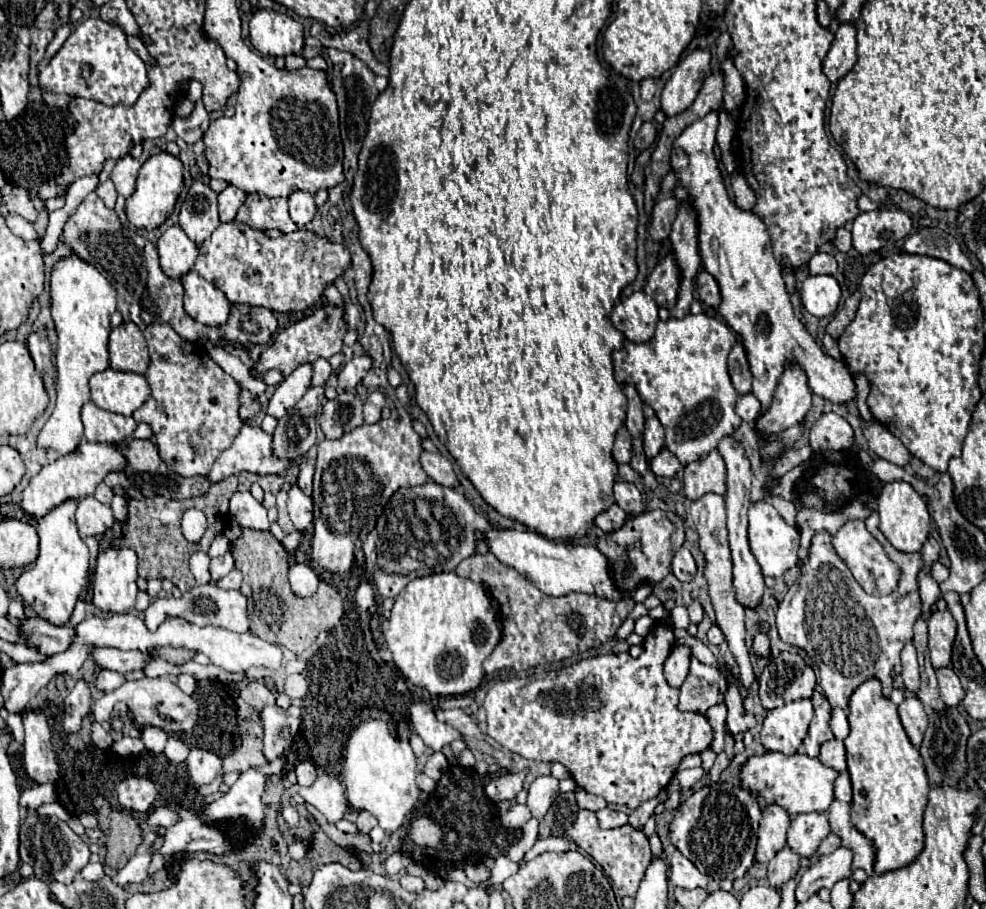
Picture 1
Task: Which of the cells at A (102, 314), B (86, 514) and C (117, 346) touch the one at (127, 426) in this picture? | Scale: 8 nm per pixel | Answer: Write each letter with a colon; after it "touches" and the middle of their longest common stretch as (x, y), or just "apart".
A: touches (81, 420)
B: apart
C: apart

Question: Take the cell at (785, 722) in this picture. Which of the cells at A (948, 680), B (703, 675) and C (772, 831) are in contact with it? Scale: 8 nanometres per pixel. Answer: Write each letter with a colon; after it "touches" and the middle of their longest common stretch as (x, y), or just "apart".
A: apart
B: apart
C: apart

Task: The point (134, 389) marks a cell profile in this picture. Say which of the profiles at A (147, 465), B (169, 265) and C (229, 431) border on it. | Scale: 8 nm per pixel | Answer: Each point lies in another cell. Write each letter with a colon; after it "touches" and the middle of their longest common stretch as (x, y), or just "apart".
A: apart
B: apart
C: touches (148, 396)

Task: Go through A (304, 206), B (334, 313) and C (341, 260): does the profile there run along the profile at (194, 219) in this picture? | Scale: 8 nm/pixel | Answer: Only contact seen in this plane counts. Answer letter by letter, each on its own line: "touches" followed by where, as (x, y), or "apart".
A: apart
B: apart
C: touches (210, 234)

